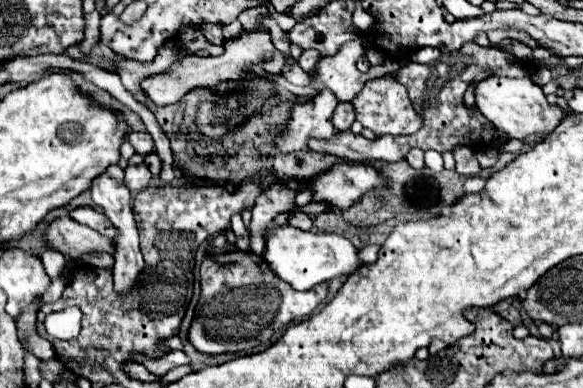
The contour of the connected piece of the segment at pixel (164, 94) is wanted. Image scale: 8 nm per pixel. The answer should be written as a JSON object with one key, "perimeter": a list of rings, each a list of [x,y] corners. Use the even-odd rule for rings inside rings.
{"perimeter":[[[254,27],[252,31],[244,29],[238,37],[224,41],[224,53],[220,57],[186,55],[180,63],[174,63],[164,73],[144,79],[142,89],[156,105],[170,105],[170,103],[180,101],[180,97],[194,87],[214,87],[214,85],[220,85],[222,81],[246,79],[248,75],[252,75],[250,67],[262,63],[264,55],[274,53],[274,51],[276,51],[276,47],[272,47],[272,37],[270,37],[268,29],[262,29],[262,27]]]}

